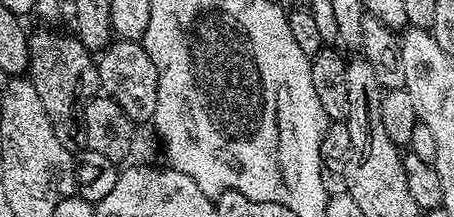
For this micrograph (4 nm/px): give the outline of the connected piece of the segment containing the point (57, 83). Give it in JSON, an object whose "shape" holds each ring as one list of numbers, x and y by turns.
{"shape":[[44,28,41,32,32,32,28,38,28,70,27,79,32,81,34,90,38,90,38,98,42,98,42,106,46,106,46,114,50,118,50,126,54,126,54,134,58,137,58,142,66,146,66,150,77,153,85,147,84,142,84,106,86,95,84,96,84,79,88,72,95,73,98,64,93,53,86,50,86,46,76,38,75,35,66,33,51,32]]}

